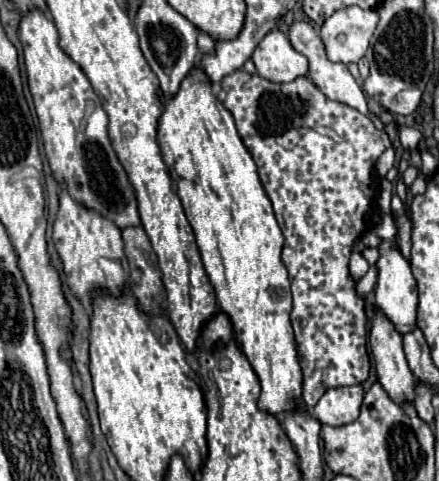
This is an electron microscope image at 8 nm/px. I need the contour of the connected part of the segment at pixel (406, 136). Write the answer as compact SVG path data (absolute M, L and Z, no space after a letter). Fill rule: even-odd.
M398 125L399 139L404 149L415 149L417 148L423 135L420 131L413 127L400 126Z

